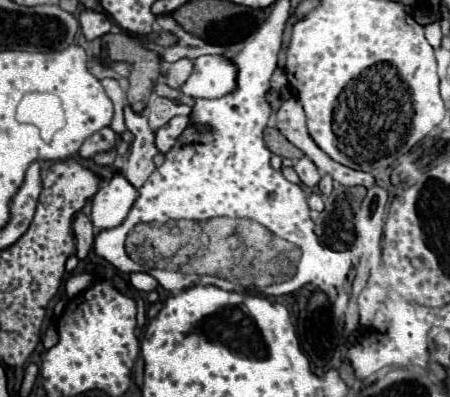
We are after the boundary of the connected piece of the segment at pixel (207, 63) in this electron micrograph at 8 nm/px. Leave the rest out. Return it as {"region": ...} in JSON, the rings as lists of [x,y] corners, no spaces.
{"region":[[[218,56],[194,60],[194,72],[184,84],[184,94],[192,98],[220,98],[236,90],[236,68]]]}

